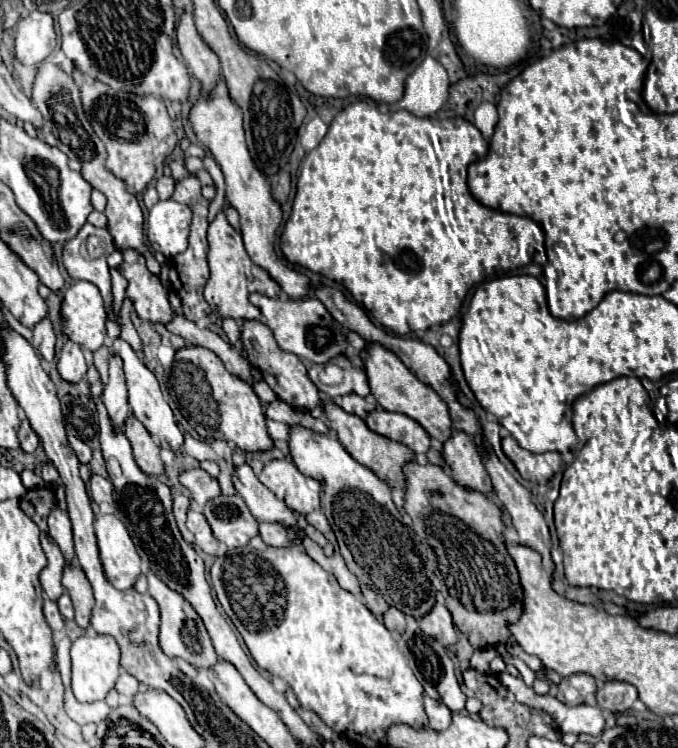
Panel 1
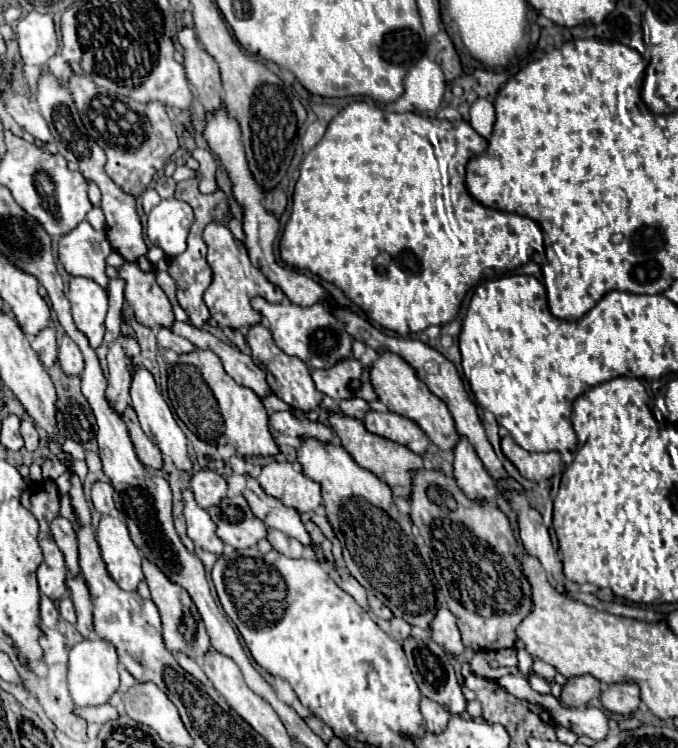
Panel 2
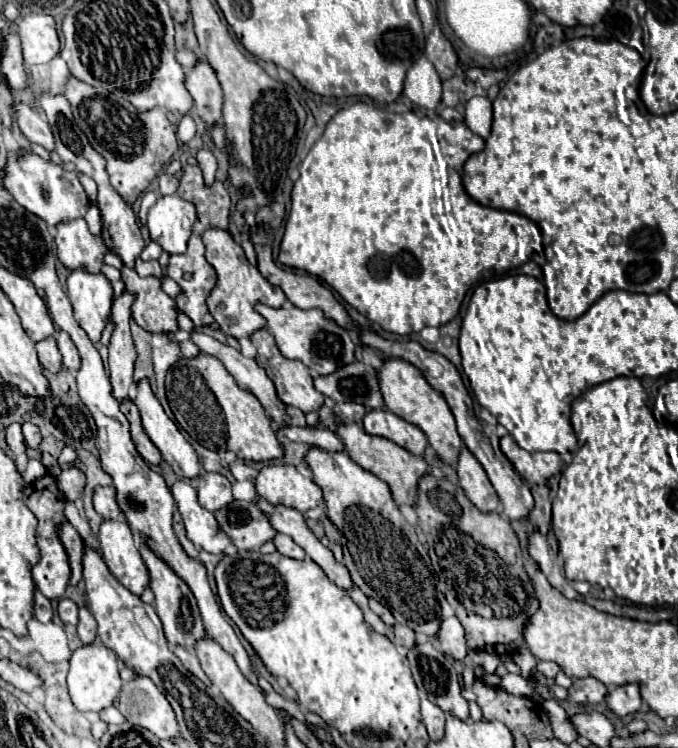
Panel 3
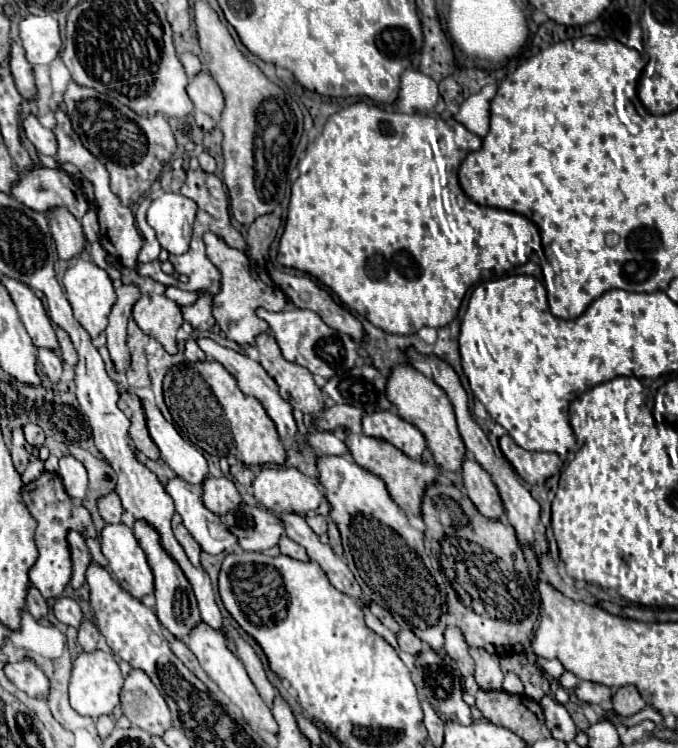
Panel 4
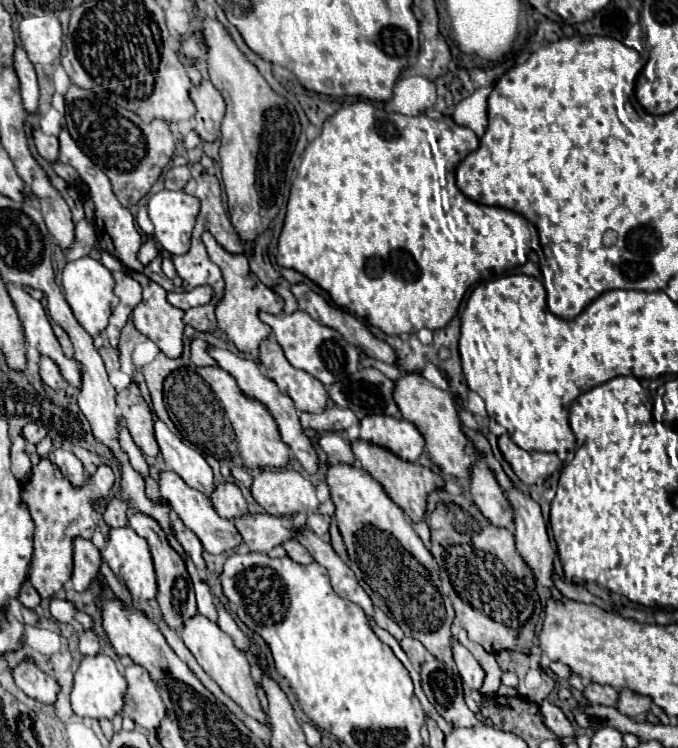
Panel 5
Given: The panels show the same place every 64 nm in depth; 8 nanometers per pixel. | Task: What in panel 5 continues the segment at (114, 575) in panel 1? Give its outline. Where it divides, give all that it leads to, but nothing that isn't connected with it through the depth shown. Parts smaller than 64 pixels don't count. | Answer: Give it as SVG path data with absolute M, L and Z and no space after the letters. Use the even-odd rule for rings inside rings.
M130 526L110 530L110 540L108 540L106 550L102 552L102 558L108 562L110 570L116 574L116 578L126 584L126 588L130 590L134 600L152 600L152 598L156 598L158 586L156 586L156 574L154 574L150 548L148 548L146 540L140 538Z

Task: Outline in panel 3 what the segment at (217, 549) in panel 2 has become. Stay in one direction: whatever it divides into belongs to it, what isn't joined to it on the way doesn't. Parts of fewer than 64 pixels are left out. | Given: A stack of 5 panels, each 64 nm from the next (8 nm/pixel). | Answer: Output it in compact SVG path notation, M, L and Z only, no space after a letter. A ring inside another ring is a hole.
M176 480L170 486L170 492L176 500L176 506L182 514L188 538L202 550L210 554L222 554L224 548L230 544L228 536L218 526L212 512L202 508L196 498L196 486L184 480Z

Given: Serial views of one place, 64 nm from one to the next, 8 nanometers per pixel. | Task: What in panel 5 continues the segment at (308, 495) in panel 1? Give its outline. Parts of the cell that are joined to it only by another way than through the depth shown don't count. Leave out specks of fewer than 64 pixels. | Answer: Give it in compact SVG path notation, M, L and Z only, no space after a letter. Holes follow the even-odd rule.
M262 470L252 482L254 500L272 516L292 516L318 510L316 488L296 470Z

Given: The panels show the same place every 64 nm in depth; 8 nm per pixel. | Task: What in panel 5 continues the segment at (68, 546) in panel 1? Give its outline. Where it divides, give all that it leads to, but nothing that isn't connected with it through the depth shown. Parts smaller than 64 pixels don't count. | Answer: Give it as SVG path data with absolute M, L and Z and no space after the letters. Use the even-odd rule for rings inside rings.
M84 538L74 540L74 572L72 582L76 592L90 590L94 586L94 580L100 576L102 566L102 554L100 550Z

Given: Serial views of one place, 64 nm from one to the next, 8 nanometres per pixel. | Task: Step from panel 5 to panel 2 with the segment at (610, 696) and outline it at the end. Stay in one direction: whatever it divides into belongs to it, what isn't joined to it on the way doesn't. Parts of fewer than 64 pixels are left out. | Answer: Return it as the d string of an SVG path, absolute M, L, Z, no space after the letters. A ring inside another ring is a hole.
M576 676L576 678L570 678L568 684L562 688L560 700L566 706L580 708L580 706L586 706L592 698L598 698L600 692L602 692L602 686L594 676Z

